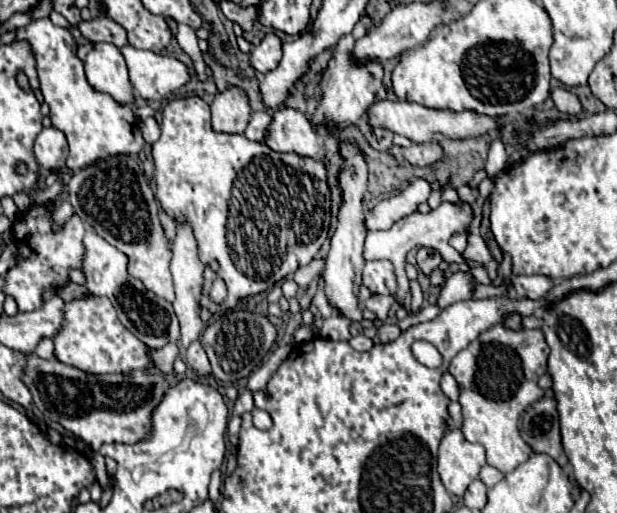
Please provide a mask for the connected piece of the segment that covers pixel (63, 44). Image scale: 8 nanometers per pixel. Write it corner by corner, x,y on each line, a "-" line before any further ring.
39,18
33,20
29,26
19,28
17,30
17,38
21,40
29,40
35,52
35,60
37,60
37,72
39,72
39,82
41,82
41,92
45,102
51,106
51,124
55,128
59,128
61,132
65,132
67,142
69,142
69,158
67,158
67,168
71,170
81,170
101,158
107,156
115,156
115,154
141,154
145,140
141,138
139,132
139,120
133,114
133,108
127,104
119,104
113,96
105,94
105,92
97,92
85,78
83,72
83,62
77,58
75,50
77,44
71,36
71,32
67,28
55,26
49,18

